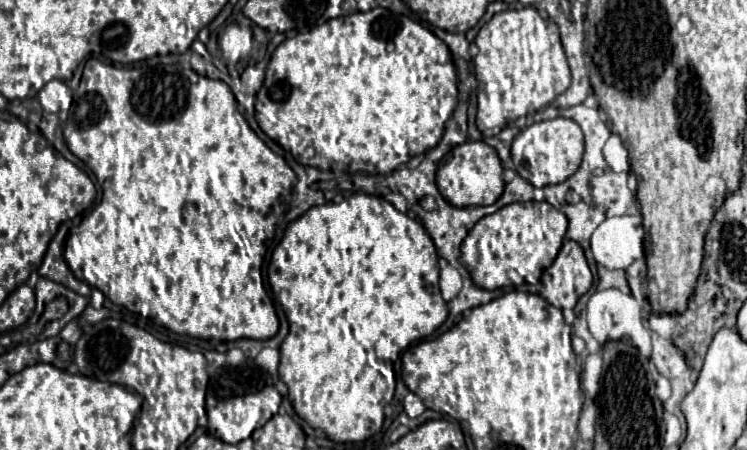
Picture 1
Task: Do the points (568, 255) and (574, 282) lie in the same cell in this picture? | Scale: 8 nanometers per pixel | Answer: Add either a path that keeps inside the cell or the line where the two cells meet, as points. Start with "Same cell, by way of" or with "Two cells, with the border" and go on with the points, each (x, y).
Same cell, by way of (568, 271)

